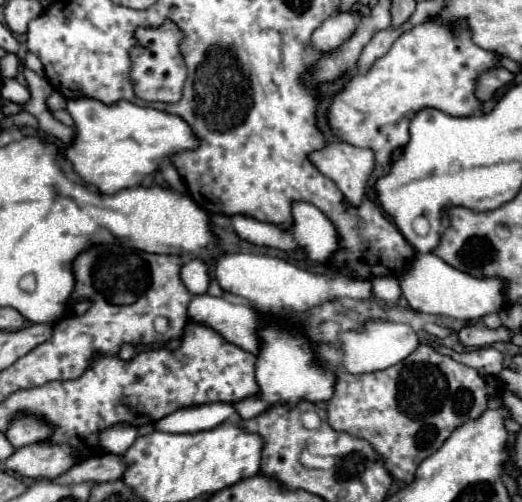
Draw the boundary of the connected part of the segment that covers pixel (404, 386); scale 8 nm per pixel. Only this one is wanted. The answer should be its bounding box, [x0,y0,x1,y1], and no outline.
[327,343,505,483]

